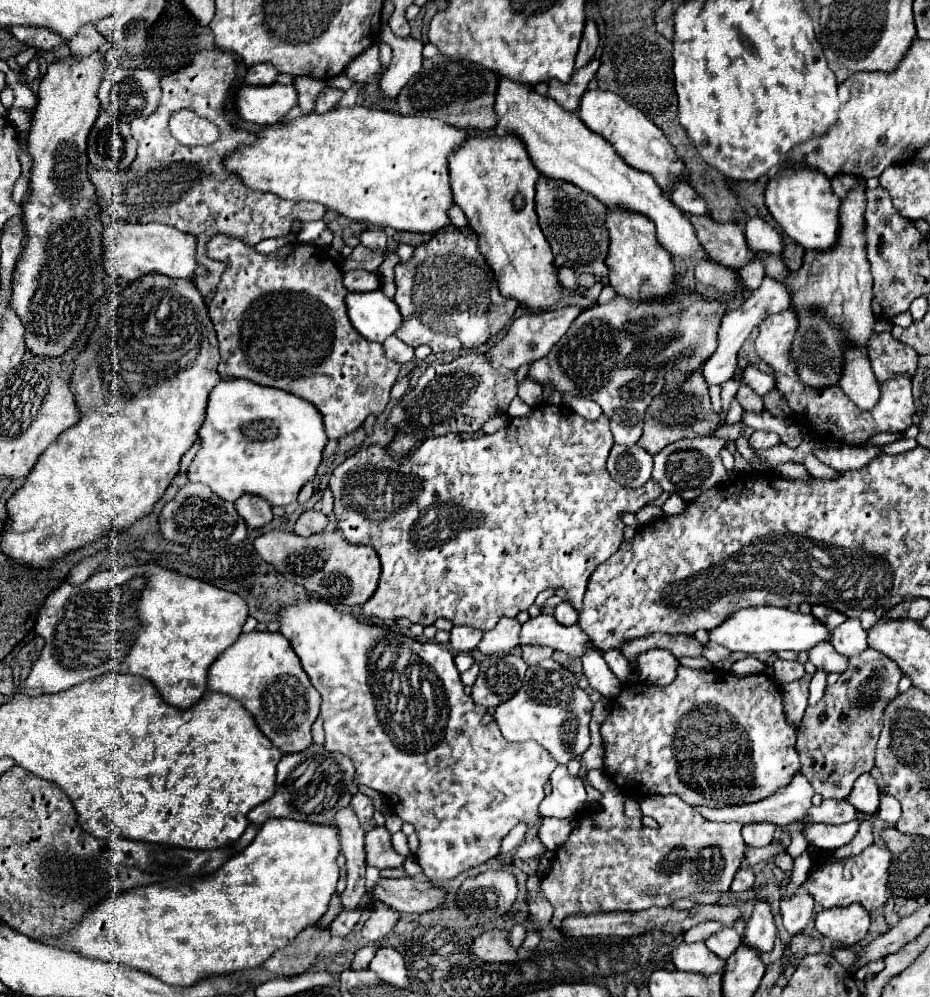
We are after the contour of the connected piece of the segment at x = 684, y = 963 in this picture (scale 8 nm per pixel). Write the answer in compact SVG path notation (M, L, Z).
M679 943L671 951L671 961L679 971L715 973L725 969L725 963L721 959L715 959L715 955L707 951L705 943Z

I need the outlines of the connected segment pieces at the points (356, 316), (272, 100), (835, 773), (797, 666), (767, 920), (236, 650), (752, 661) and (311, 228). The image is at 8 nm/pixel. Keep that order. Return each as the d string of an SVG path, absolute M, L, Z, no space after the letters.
M381 289L369 293L347 293L345 305L353 327L369 341L383 343L401 327L397 303Z
M279 83L263 87L243 85L235 95L237 115L245 121L259 125L271 125L275 121L281 121L295 103L295 87L285 87Z
M867 647L863 653L849 657L849 665L841 673L839 681L835 685L827 685L825 695L819 703L807 707L797 727L797 751L801 757L801 773L813 785L815 793L819 793L823 799L847 799L855 779L875 767L875 743L883 727L883 711L897 697L897 683L901 677L903 673L899 673L899 667L895 667L875 649Z
M777 659L773 663L773 677L779 685L787 685L791 681L797 681L805 675L805 669L801 663L797 661L783 661L783 659Z
M759 899L759 903L753 909L751 919L745 925L745 933L743 933L743 943L747 947L753 947L761 953L771 951L775 945L777 933L775 933L775 921L769 909L769 903L765 899Z
M243 633L211 665L209 691L237 699L255 717L261 733L273 741L283 755L299 753L313 743L311 725L319 715L321 699L317 689L307 679L291 643L281 633Z
M745 657L737 663L733 663L731 671L735 675L749 675L749 673L763 673L763 661L759 657Z
M307 221L307 223L301 227L301 231L297 233L297 239L299 239L301 243L315 243L317 237L321 235L321 231L323 231L325 227L327 227L325 221Z

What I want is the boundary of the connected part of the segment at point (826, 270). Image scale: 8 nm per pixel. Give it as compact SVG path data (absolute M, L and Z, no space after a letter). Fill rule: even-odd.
M857 179L857 185L841 199L839 207L839 237L835 245L827 251L811 251L807 249L803 255L803 265L797 273L789 271L781 257L775 253L763 255L765 273L773 279L785 281L793 295L793 309L799 317L799 329L793 339L791 357L797 363L799 377L803 383L811 387L835 385L843 367L843 351L845 343L865 345L871 337L871 327L875 323L875 315L871 311L871 271L867 261L867 239L865 239L865 179ZM815 307L821 315L809 315L807 309Z

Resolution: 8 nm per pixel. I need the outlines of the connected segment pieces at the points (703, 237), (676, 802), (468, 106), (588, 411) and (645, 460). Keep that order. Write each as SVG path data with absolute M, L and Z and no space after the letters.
M685 215L685 217L695 227L695 235L699 239L699 245L707 253L707 259L733 269L739 269L751 261L753 253L747 249L745 235L739 225L719 223L711 217L697 217L697 215Z
M589 771L589 783L603 795L601 801L599 801L599 809L597 811L583 811L581 815L577 815L577 819L575 819L577 825L573 827L569 839L555 851L549 873L541 881L541 889L547 897L547 901L553 905L553 919L551 919L553 927L557 927L567 915L589 915L589 913L595 913L595 911L641 911L641 909L647 909L651 905L667 907L677 899L689 899L693 903L717 903L721 899L721 895L729 891L733 875L737 873L737 869L741 867L741 863L745 859L745 843L743 843L743 837L741 837L741 827L743 825L739 825L739 823L709 823L693 807L683 803L683 799L677 797L677 795L655 795L655 797L651 795L649 805L647 805L647 813L657 819L659 829L649 829L641 823L641 819L629 819L625 815L625 799L627 797L619 791L619 787L615 787L611 777L607 777L603 771Z
M437 53L423 61L419 73L415 73L397 97L397 111L401 115L433 117L457 129L479 129L491 131L497 125L495 95L499 75L493 69L485 69L479 63L459 61Z
M561 395L561 399L565 405L569 405L575 413L579 413L585 419L597 419L601 413L601 407L595 401L583 399L579 395Z
M615 445L607 461L607 471L625 487L641 487L651 477L653 455L639 445Z

